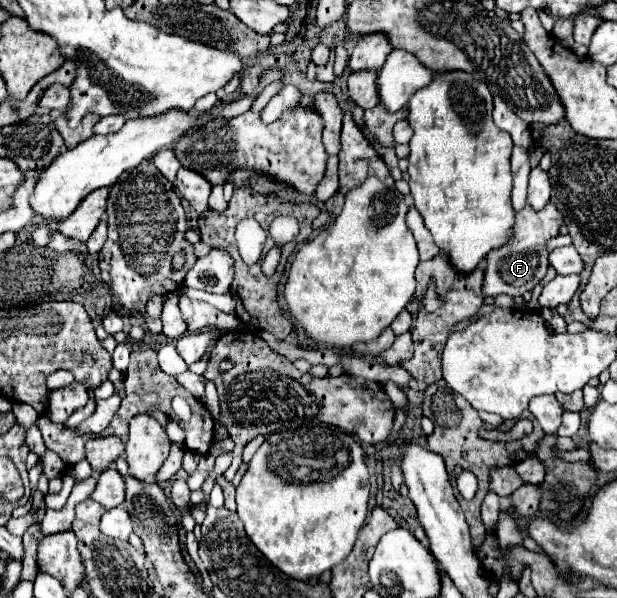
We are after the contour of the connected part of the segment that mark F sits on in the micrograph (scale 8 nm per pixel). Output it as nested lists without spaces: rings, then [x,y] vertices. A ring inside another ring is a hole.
[[[548,202],[542,210],[534,210],[530,204],[522,208],[522,212],[516,212],[516,228],[514,236],[510,238],[510,244],[490,252],[486,258],[486,270],[484,270],[484,296],[498,296],[498,294],[510,294],[510,296],[522,296],[526,290],[534,288],[548,270],[548,240],[560,234],[564,220],[558,208]]]

